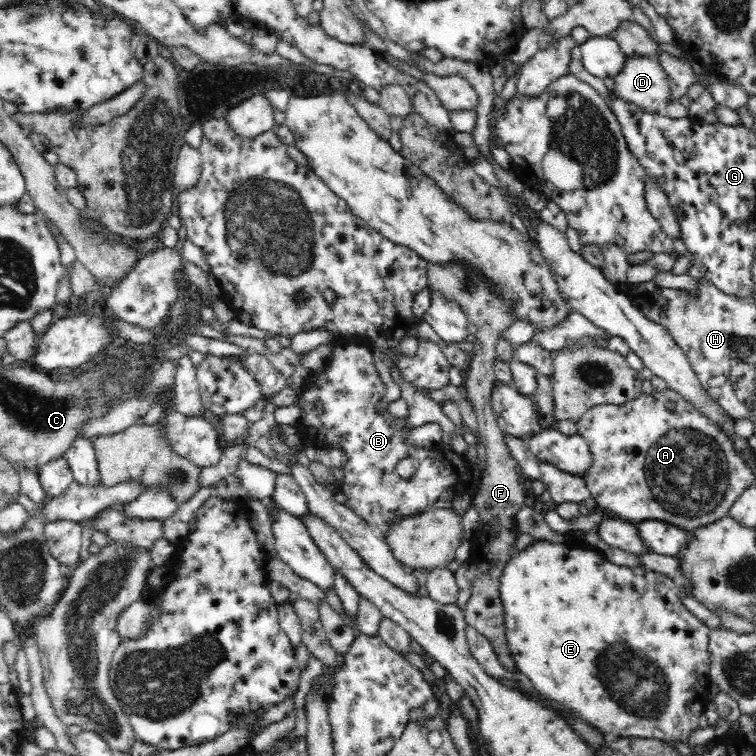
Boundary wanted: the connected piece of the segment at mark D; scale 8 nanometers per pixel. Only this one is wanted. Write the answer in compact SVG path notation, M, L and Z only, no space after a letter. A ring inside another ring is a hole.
M629 58L623 71L614 78L614 83L615 87L611 90L613 94L648 111L662 112L666 104L674 102L669 76L656 58Z

